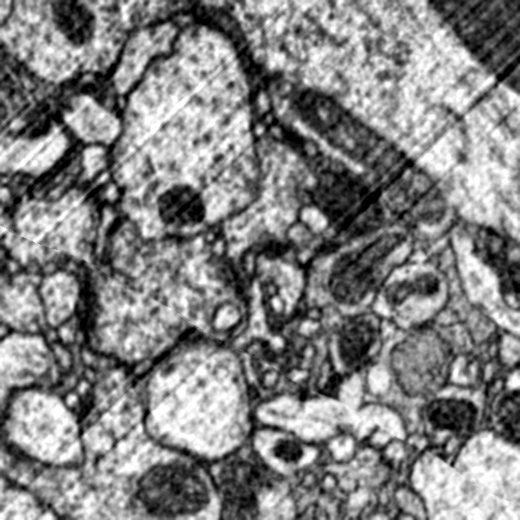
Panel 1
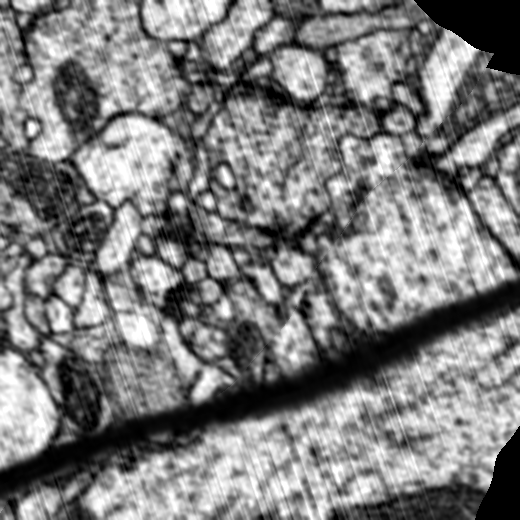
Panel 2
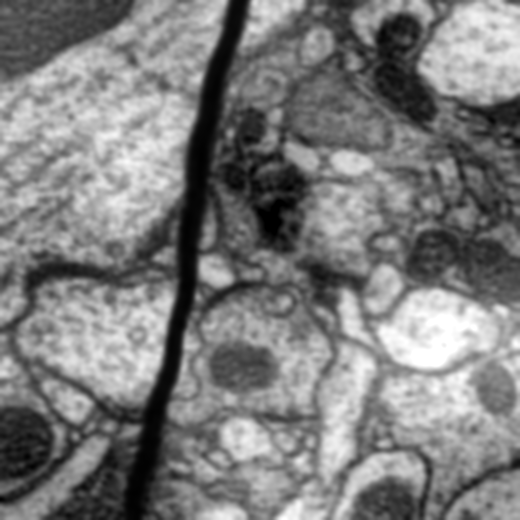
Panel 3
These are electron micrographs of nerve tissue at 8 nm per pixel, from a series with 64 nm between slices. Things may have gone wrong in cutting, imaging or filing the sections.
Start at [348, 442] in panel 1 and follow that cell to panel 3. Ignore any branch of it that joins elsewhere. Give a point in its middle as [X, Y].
[433, 205]

